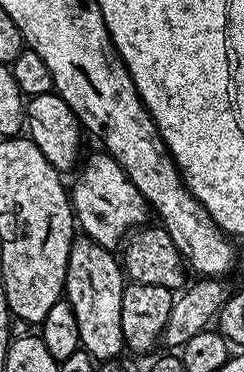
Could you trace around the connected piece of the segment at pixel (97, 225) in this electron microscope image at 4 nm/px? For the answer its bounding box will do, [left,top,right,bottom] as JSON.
[69,148,148,252]

